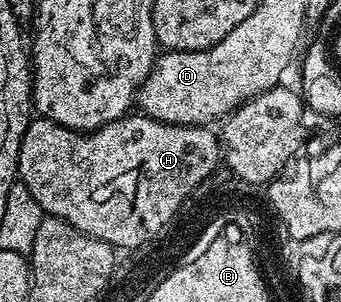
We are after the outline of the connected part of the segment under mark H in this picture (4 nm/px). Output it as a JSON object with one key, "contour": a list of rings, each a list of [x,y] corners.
{"contour":[[[141,112],[115,120],[92,132],[78,132],[60,126],[49,118],[37,116],[29,127],[19,148],[17,157],[17,177],[35,196],[46,215],[73,219],[81,229],[103,238],[113,239],[121,245],[136,244],[148,238],[173,214],[173,206],[181,202],[181,194],[193,187],[198,179],[219,166],[223,158],[223,147],[216,133],[204,126],[172,126],[157,122]]]}

